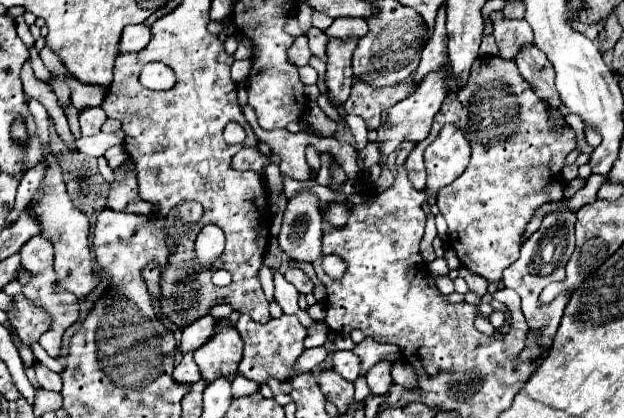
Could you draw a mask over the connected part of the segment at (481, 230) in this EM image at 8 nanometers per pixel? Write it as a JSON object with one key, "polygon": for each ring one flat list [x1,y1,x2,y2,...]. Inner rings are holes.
{"polygon":[[501,56,479,58,471,66,467,84,463,84,461,90,445,96,441,112,435,114,431,134,427,136,429,144,435,140,445,124,453,124,469,132,469,142,473,148,469,168,461,174,461,178,457,178,437,194,436,204,449,224,449,246,457,252,461,264,467,270,471,270,473,274,481,274,489,282,499,282,503,268,507,268,519,256,521,234,525,232,525,226,531,220,535,208,543,202,563,198,565,180,561,178,561,168,565,156,575,148,575,134,569,126,563,136,555,136,549,130,547,108,535,96,527,80,519,76,515,62]]}

